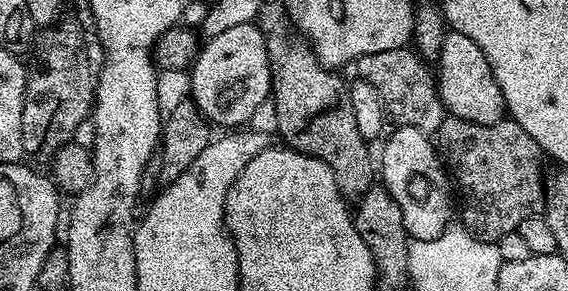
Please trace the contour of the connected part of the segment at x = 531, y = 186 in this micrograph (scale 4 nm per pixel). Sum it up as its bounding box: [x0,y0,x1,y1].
[435,115,544,242]

